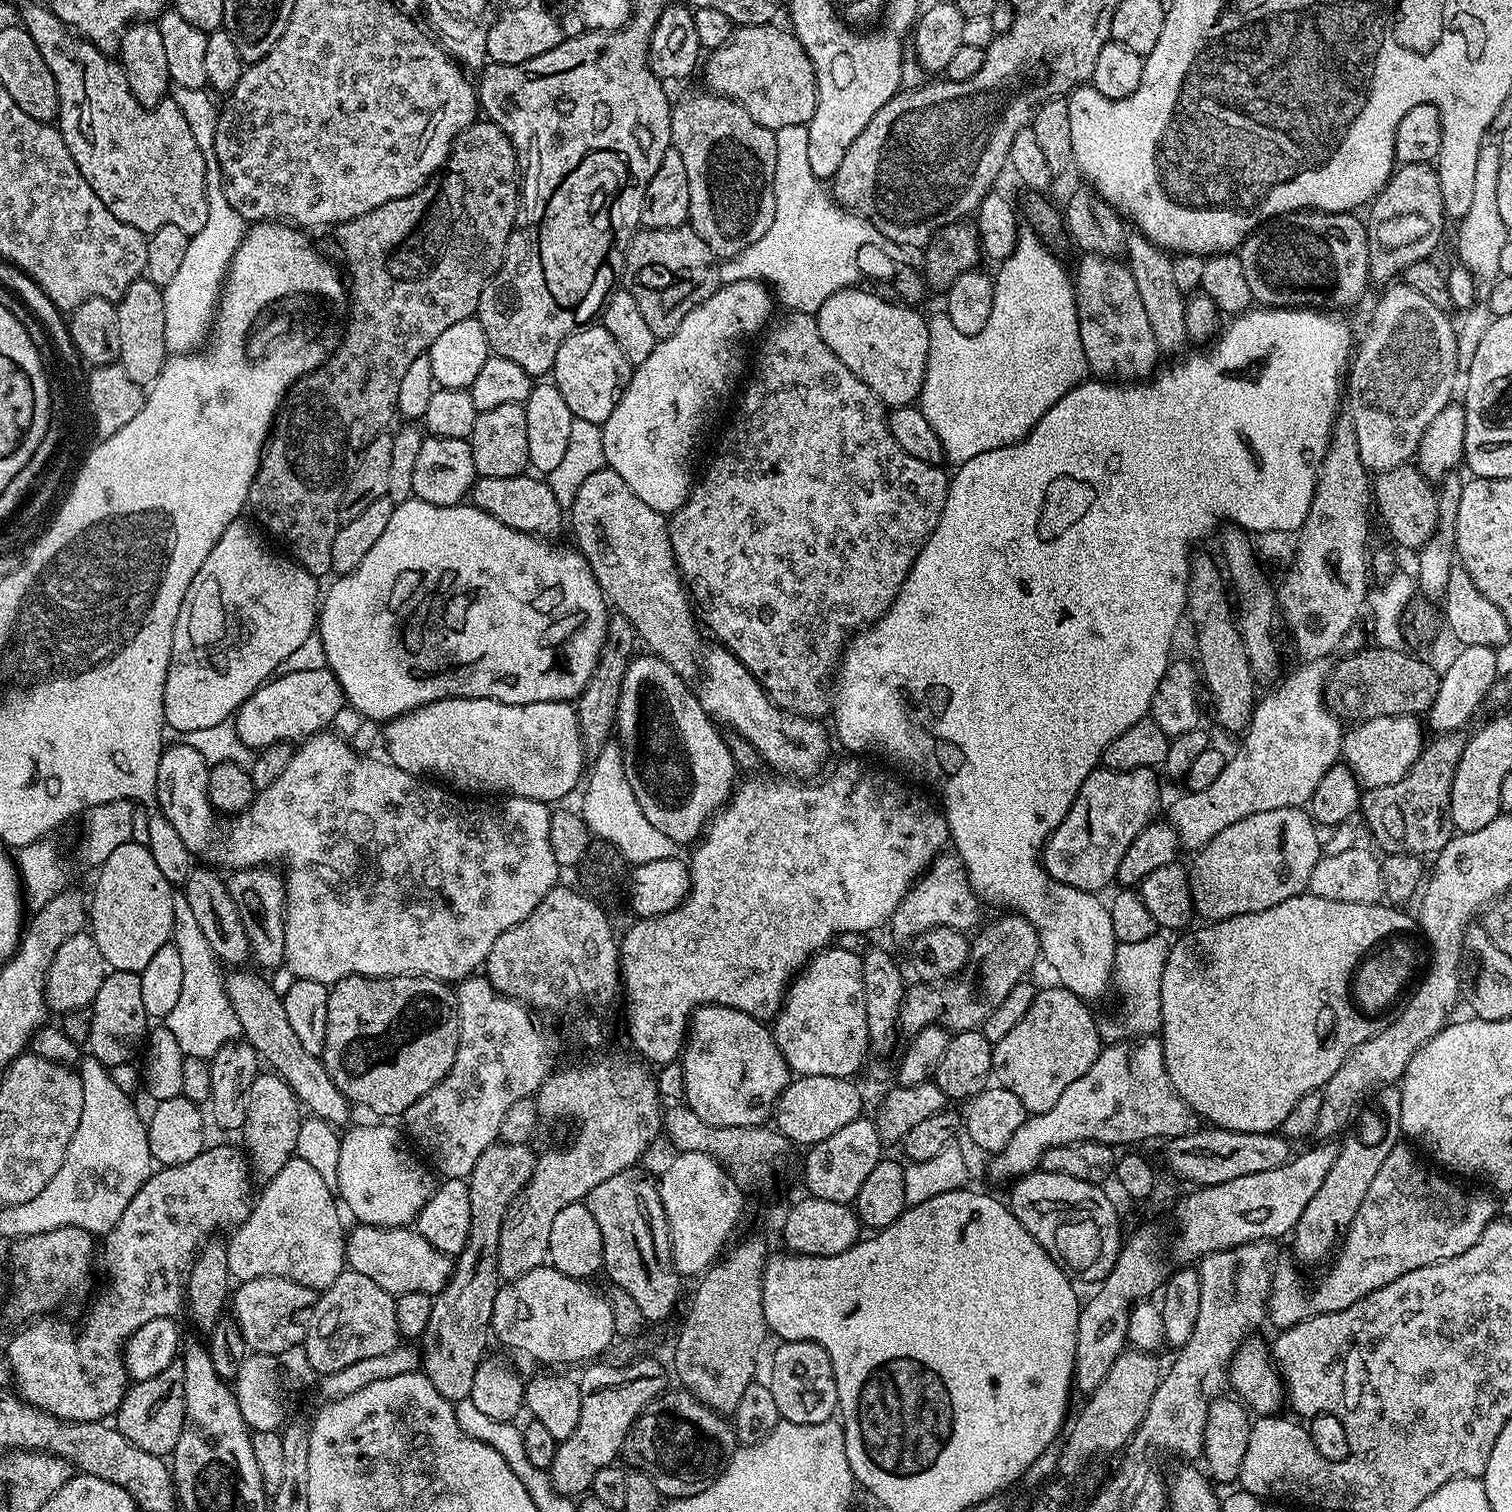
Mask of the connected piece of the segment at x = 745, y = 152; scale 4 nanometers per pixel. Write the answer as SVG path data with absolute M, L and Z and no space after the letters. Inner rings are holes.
M703 90L697 96L688 96L672 110L672 147L682 154L686 165L686 178L690 182L690 226L710 246L718 258L737 256L742 250L754 246L758 238L770 230L774 222L774 166L776 165L775 131L750 118L738 102Z

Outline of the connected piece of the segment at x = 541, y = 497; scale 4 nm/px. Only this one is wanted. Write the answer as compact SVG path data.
M532 474L510 478L481 476L472 486L471 503L514 530L531 532L533 536L541 538L552 538L560 528L562 509L558 498L554 498L554 490L550 490L548 483L543 479L535 480L535 478L540 479Z

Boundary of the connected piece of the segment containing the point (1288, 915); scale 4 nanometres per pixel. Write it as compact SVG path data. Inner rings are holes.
M1301 894L1294 898L1286 898L1286 902L1278 902L1278 906L1270 906L1270 910L1258 910L1254 914L1238 914L1229 920L1218 920L1205 923L1205 928L1193 927L1185 931L1175 941L1171 941L1166 958L1166 966L1160 979L1160 997L1162 998L1162 1018L1158 1033L1164 1045L1164 1061L1166 1074L1174 1086L1176 1093L1195 1110L1201 1121L1209 1125L1234 1130L1235 1132L1276 1132L1283 1129L1286 1114L1294 1110L1298 1098L1311 1092L1320 1092L1338 1066L1346 1062L1346 1058L1355 1048L1368 1040L1368 1024L1352 1012L1352 1004L1344 1004L1344 976L1348 976L1348 968L1352 968L1352 960L1376 937L1386 939L1397 934L1407 933L1407 928L1414 920L1399 907L1387 902L1375 904L1359 904L1358 902L1334 902L1326 898L1318 898L1311 894Z

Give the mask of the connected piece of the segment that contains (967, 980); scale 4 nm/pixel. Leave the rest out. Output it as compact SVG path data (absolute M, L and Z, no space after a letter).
M1019 914L1000 915L1004 916L998 917L993 924L986 925L987 923L985 923L975 933L975 935L977 934L976 940L974 936L970 944L971 963L967 965L963 974L939 982L915 982L916 984L907 985L904 1001L900 1003L898 1021L899 1027L903 1031L905 1028L906 1033L913 1034L921 1032L923 1028L931 1024L939 1024L940 1027L949 1029L953 1033L979 1029L984 1020L990 1018L990 1014L994 1010L998 1010L998 1006L1002 1006L1002 1002L1006 1002L1006 994L1010 994L1010 990L1014 990L1014 986L1018 986L1018 982L1029 975L1028 971L1035 966L1036 960L1038 964L1041 959L1040 939L1036 933L1036 927L1025 916Z

